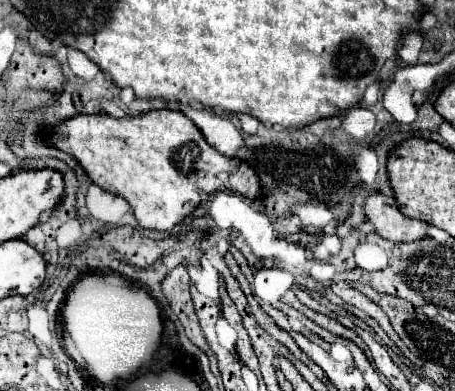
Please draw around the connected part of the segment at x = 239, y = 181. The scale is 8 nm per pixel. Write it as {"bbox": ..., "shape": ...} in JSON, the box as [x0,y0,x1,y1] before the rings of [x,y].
{"bbox":[52,110,262,230],"shape":[[[154,110],[142,116],[124,116],[124,118],[112,118],[108,114],[78,114],[66,122],[62,122],[52,132],[52,144],[68,154],[72,154],[90,180],[98,184],[102,190],[114,192],[122,196],[130,206],[140,222],[142,228],[148,230],[172,230],[176,224],[180,224],[192,210],[200,206],[200,202],[214,192],[238,192],[250,200],[262,200],[262,186],[260,178],[254,172],[254,168],[238,158],[228,158],[220,154],[214,146],[206,142],[202,132],[196,128],[192,120],[188,120],[182,112],[176,110]]]}

